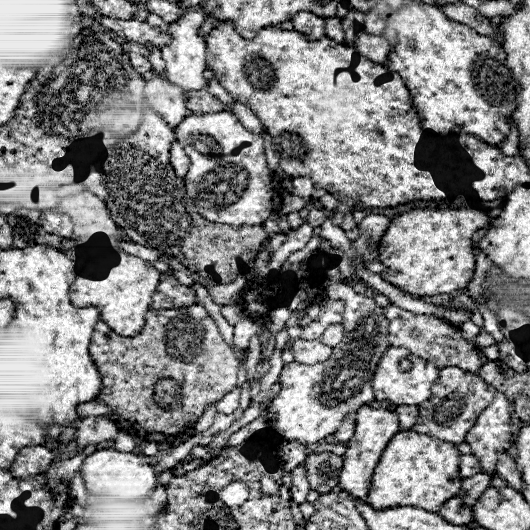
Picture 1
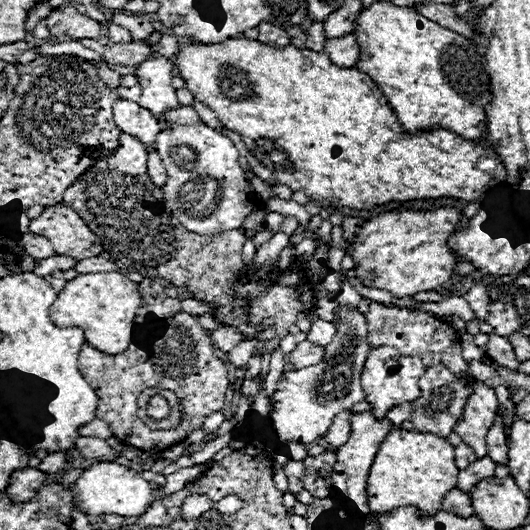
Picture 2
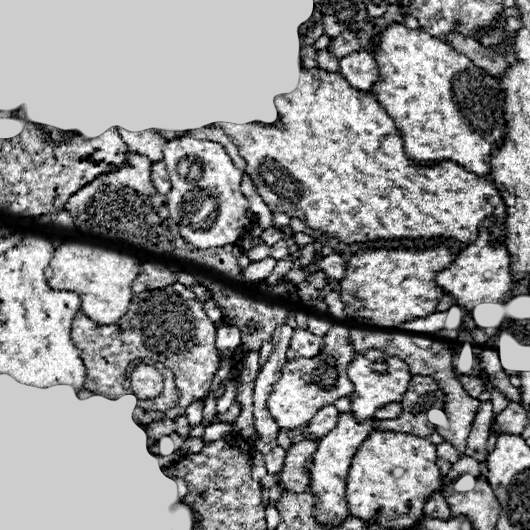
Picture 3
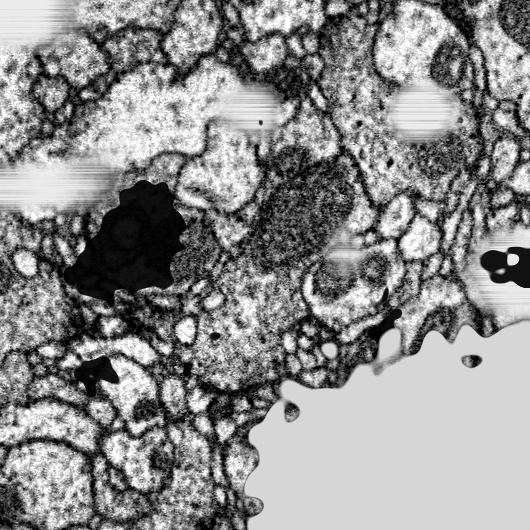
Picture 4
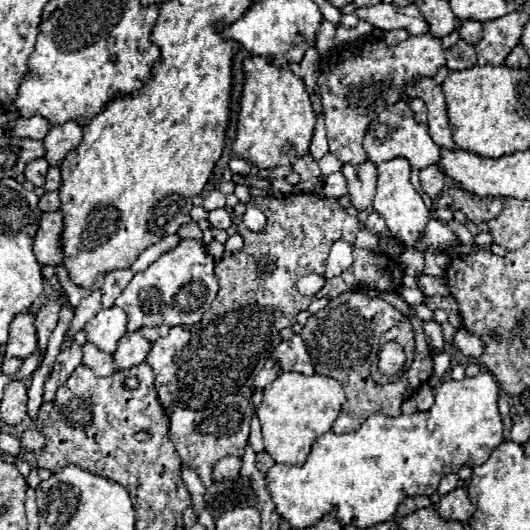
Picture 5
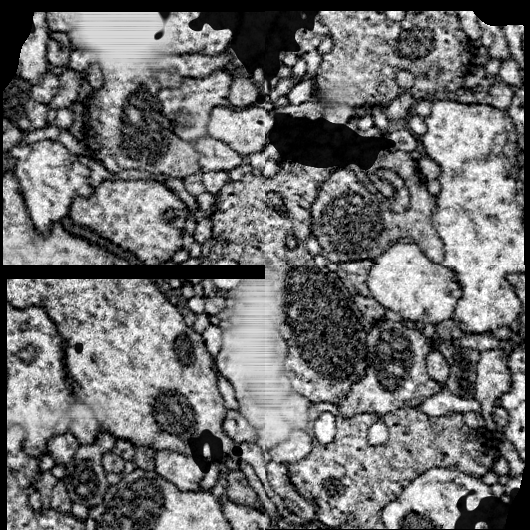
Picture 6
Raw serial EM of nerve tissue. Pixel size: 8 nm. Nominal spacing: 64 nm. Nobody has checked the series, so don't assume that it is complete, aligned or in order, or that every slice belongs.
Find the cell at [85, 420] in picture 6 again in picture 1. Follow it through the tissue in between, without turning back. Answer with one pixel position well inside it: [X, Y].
[375, 47]

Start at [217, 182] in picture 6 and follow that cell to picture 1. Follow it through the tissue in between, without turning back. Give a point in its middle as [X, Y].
[334, 334]

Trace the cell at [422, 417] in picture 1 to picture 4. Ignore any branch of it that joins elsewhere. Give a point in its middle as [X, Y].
[121, 507]

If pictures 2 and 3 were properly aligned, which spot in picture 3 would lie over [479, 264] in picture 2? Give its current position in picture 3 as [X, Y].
[470, 295]

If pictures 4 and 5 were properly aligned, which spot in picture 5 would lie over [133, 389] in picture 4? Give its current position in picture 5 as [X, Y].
[397, 203]

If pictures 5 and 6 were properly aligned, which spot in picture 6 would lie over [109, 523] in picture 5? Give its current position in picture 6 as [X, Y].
[451, 496]

